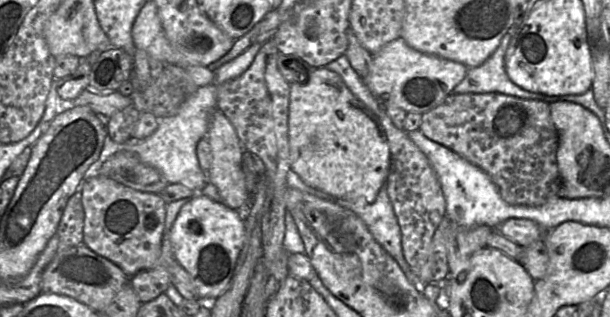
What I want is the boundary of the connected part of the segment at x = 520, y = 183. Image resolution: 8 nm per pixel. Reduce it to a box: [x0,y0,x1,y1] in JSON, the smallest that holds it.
[418,93,559,206]

